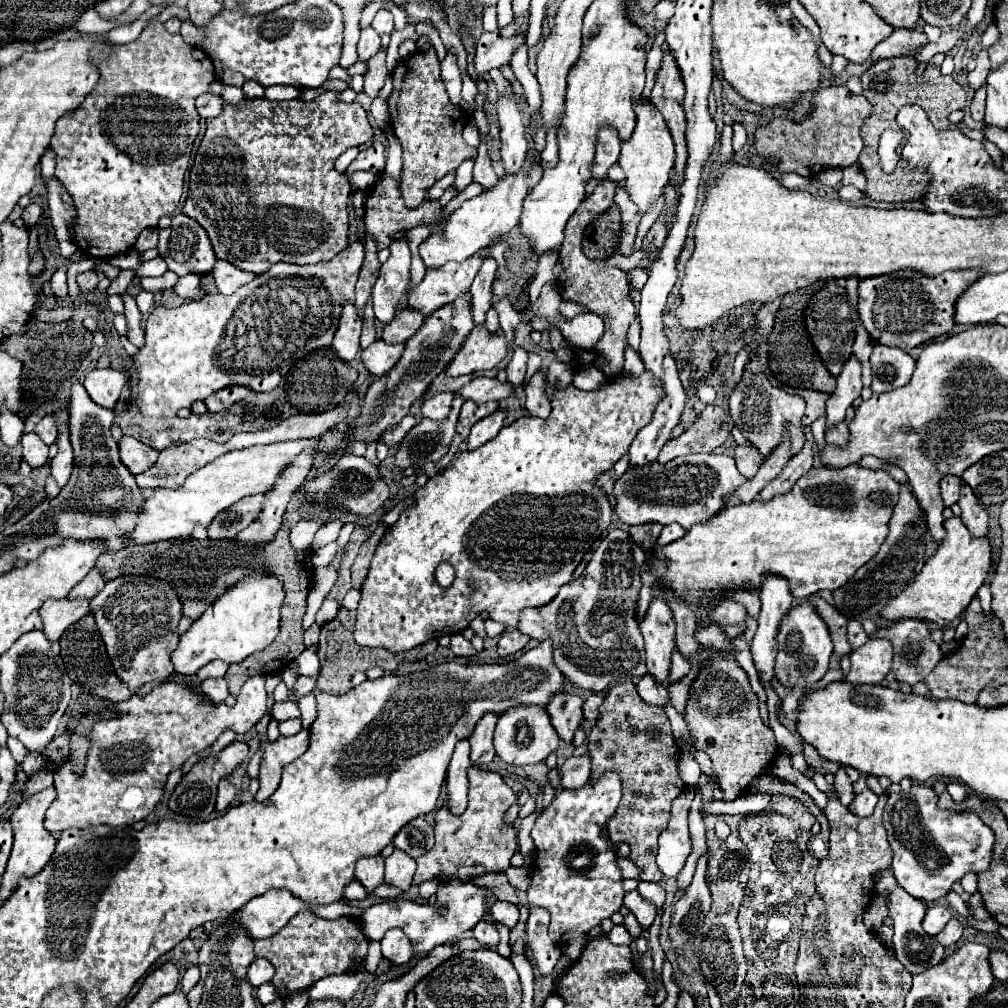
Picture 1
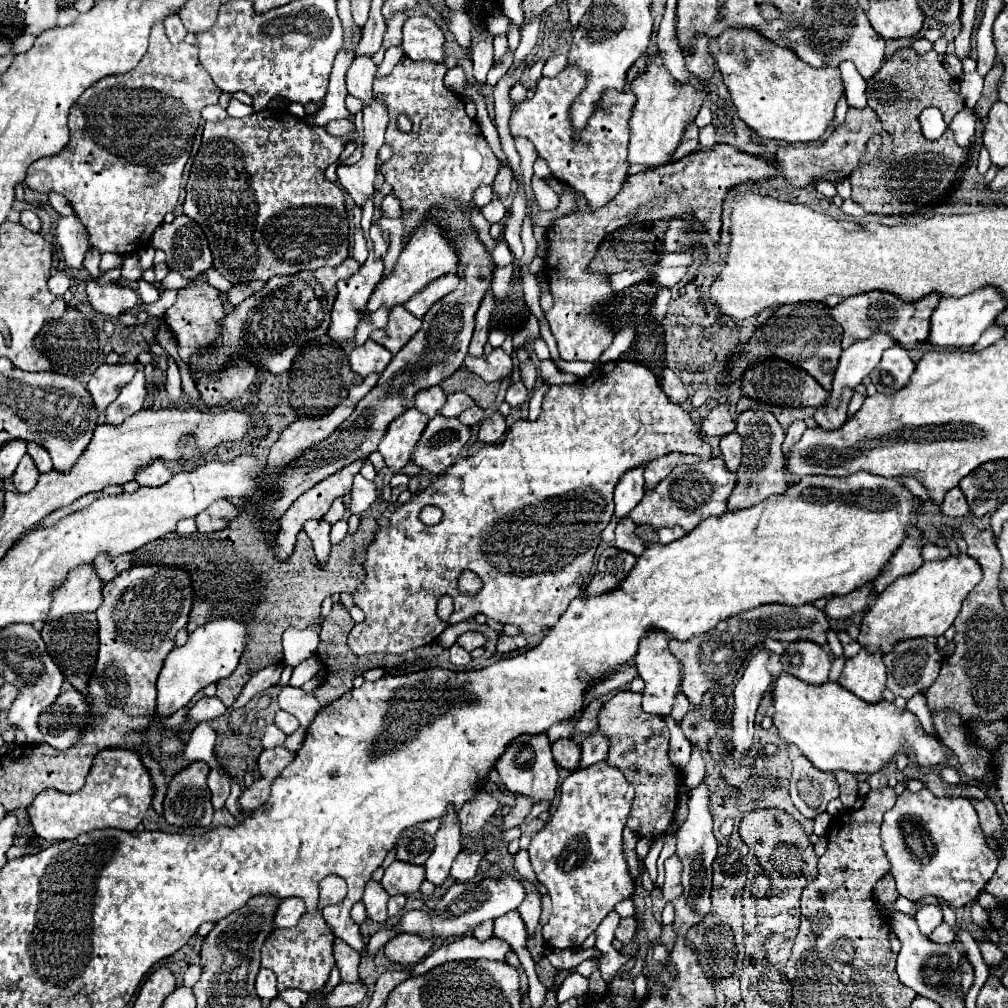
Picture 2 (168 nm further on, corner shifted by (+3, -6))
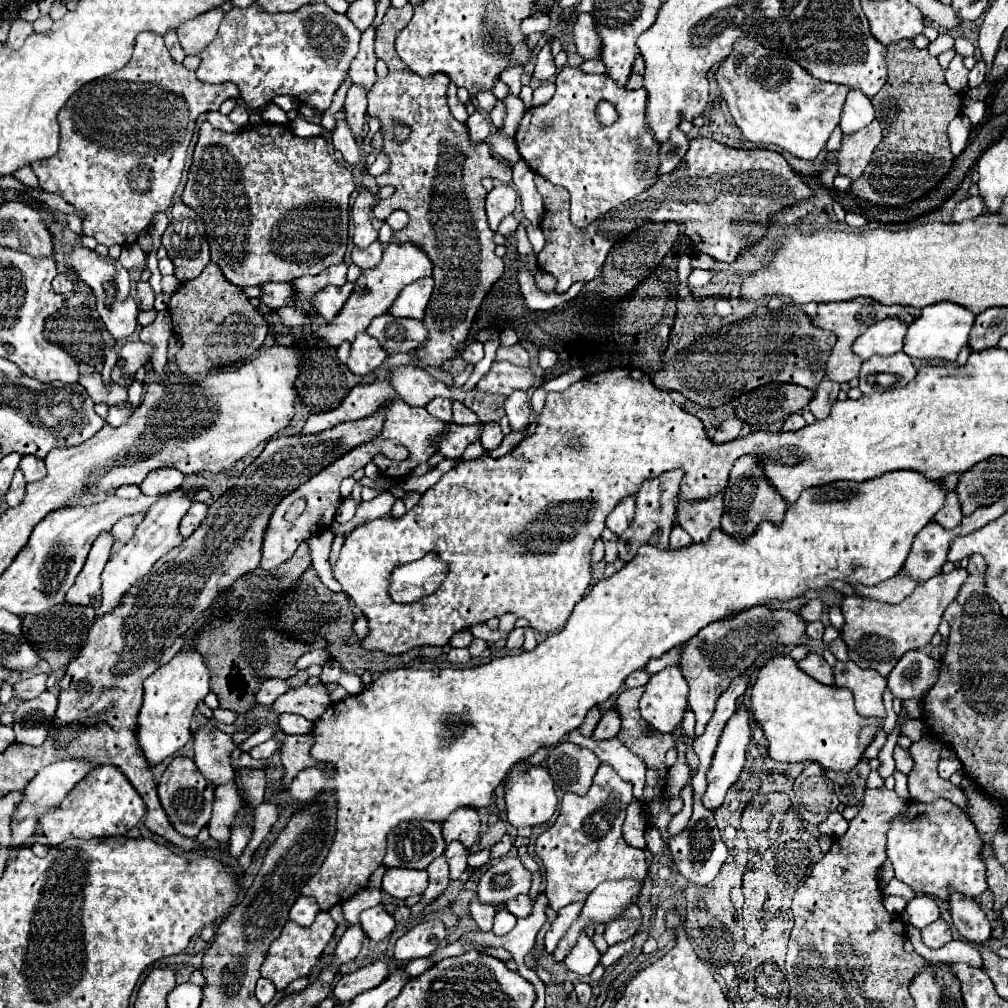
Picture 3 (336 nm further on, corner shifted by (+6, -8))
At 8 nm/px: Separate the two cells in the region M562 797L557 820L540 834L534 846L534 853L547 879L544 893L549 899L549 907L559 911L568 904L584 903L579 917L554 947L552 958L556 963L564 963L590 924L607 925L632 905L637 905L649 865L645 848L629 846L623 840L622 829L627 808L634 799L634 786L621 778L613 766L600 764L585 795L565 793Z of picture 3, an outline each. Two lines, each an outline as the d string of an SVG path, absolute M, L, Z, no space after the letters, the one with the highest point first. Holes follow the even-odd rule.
M601 763L593 778L593 783L585 795L565 793L560 805L559 816L553 826L544 831L536 839L534 853L545 871L547 885L544 893L549 899L549 907L553 911L559 911L568 904L584 903L592 890L598 884L620 878L636 878L643 881L647 876L648 863L645 858L646 849L639 849L629 846L623 840L622 829L624 827L626 811L634 799L633 783L628 782L617 774L608 763Z
M620 878L618 880L610 880L598 884L594 890L592 890L589 897L586 898L582 912L580 912L579 917L572 922L569 929L562 934L556 947L554 947L554 952L552 952L553 962L564 963L565 957L571 952L571 949L577 945L581 933L587 933L587 928L590 924L606 924L612 922L616 918L621 917L621 915L632 907L632 905L637 905L639 896L641 896L643 891L643 885L645 882L637 881L636 878Z

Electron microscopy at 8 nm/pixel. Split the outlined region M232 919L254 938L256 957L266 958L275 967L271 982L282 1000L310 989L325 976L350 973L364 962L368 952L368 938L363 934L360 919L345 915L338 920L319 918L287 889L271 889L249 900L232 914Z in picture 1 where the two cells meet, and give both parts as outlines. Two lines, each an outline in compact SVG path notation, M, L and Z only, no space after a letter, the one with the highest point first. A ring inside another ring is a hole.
M271 889L249 900L247 905L232 914L232 919L251 938L265 939L277 934L295 914L305 909L308 904L291 891Z
M311 909L301 910L277 934L265 939L254 939L256 957L269 960L275 967L272 984L281 999L310 989L315 982L333 974L348 974L368 952L368 938L363 934L360 919L348 917L338 920L319 918Z

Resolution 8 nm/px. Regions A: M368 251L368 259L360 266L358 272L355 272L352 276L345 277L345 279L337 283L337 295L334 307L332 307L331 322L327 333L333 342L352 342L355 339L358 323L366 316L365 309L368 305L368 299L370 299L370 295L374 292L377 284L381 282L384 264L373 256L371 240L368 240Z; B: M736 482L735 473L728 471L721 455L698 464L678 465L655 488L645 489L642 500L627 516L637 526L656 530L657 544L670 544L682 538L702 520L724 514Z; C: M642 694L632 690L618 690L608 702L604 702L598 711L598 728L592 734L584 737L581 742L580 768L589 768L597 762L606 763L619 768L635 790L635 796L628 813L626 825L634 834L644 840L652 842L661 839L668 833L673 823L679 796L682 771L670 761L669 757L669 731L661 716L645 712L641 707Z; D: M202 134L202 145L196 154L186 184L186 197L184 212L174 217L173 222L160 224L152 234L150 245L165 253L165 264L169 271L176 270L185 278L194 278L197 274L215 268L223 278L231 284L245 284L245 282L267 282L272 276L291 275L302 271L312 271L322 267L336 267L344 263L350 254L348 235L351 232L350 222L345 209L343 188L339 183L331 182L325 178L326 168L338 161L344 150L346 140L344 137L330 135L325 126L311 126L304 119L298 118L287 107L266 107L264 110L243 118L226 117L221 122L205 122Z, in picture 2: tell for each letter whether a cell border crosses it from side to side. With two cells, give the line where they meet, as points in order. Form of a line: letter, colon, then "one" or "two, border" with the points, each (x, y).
A: one
B: two, border (656, 530), (666, 526), (678, 525), (687, 532)
C: two, border (596, 729), (608, 741), (605, 760)
D: two, border (183, 214), (193, 219), (201, 227), (208, 242), (213, 267)

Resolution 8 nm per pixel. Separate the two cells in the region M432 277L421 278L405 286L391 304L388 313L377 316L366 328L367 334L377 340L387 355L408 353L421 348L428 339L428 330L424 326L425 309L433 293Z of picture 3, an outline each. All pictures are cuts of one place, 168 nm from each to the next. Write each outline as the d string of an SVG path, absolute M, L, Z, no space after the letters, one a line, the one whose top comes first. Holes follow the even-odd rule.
M432 277L421 278L412 284L408 284L399 292L388 313L396 317L423 319L431 293L433 293L433 287Z
M391 313L373 319L366 332L379 342L387 355L415 351L428 339L428 330L423 319L396 317Z

